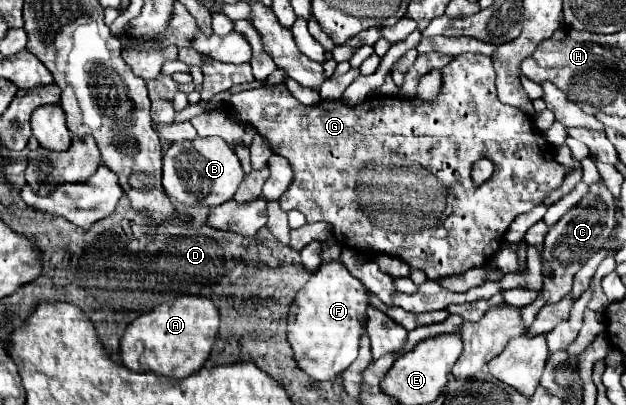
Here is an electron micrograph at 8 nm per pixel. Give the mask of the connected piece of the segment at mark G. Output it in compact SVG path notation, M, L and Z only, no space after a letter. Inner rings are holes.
M463 53L463 55L457 55L457 57L453 57L453 61L451 61L449 65L443 67L443 93L441 93L439 99L435 99L433 103L425 103L425 101L421 101L421 99L411 99L411 101L407 101L407 99L401 99L401 97L377 95L377 97L365 99L363 103L359 103L359 105L355 105L355 107L353 107L353 105L345 105L343 101L321 101L321 103L317 103L317 105L307 107L307 105L299 103L299 101L289 93L289 89L287 89L285 85L279 85L279 87L259 87L259 89L251 89L251 91L241 91L241 93L235 93L235 95L229 99L229 103L231 103L233 115L235 115L241 123L251 123L251 125L257 129L259 135L265 135L265 139L269 141L273 153L279 153L281 157L285 157L285 159L291 163L291 169L293 169L295 177L293 177L291 187L289 187L289 189L281 195L281 199L279 199L283 211L297 209L297 211L301 211L301 213L307 217L309 223L313 223L313 221L327 221L327 223L331 223L333 235L335 235L335 239L337 239L341 245L351 247L351 249L357 249L357 251L363 251L363 253L373 253L373 251L375 251L375 253L385 253L385 255L397 257L397 259L405 261L411 269L421 269L421 271L425 271L425 275L427 275L429 279L435 279L435 281L445 279L445 277L451 277L451 275L461 275L461 273L465 273L465 271L471 269L471 267L481 267L481 265L489 263L489 261L497 255L497 251L501 249L503 233L507 231L507 227L511 225L511 221L513 221L519 213L527 213L527 211L531 211L535 205L543 203L545 197L547 197L551 191L555 191L555 189L563 183L563 177L565 177L565 173L567 173L567 169L555 161L555 147L553 147L547 139L543 139L543 133L541 133L541 131L537 131L537 129L533 127L529 115L523 113L523 111L519 111L519 109L515 109L515 107L503 105L503 103L497 99L493 59L491 59L491 57L485 57L485 55L477 55L477 53ZM391 159L403 159L405 163L417 163L417 167L421 167L421 169L433 173L433 175L439 179L437 183L443 183L443 185L449 187L449 197L451 197L451 201L453 201L453 209L451 209L449 217L443 217L443 219L449 221L449 235L435 235L435 231L431 231L431 233L395 233L395 231L387 231L387 229L383 229L383 227L379 227L379 225L373 225L373 221L371 221L369 215L361 209L361 203L359 203L359 175L361 175L361 171L365 171L369 165L373 167L375 163L377 163L377 165L379 165L379 163L389 163ZM479 159L491 159L491 161L495 163L495 171L493 171L493 177L489 177L485 183L475 185L473 179L471 179L471 167L473 167L473 161L479 161Z

